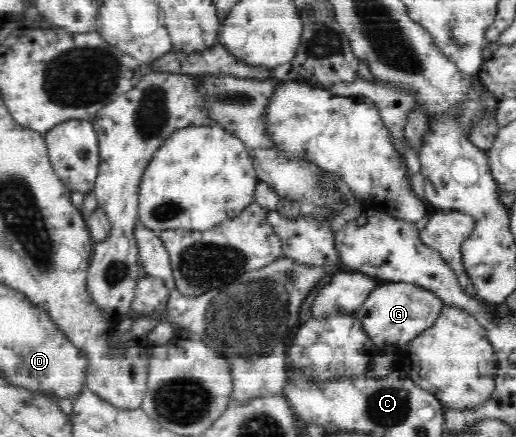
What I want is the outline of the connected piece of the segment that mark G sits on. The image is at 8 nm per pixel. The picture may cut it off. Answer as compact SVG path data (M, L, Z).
M381 282L374 289L363 306L358 307L358 315L364 323L366 332L380 347L388 345L403 345L425 331L439 317L443 307L434 293L424 290L415 284Z

